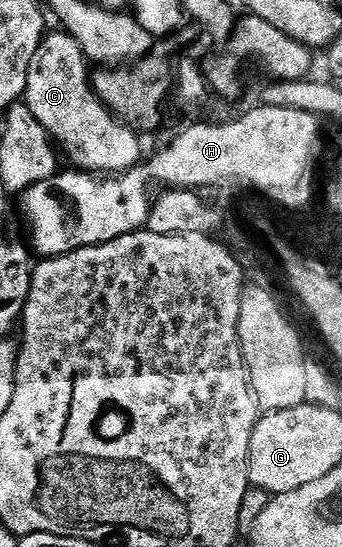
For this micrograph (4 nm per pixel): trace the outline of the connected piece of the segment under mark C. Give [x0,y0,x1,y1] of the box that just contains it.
[25,30,144,173]

